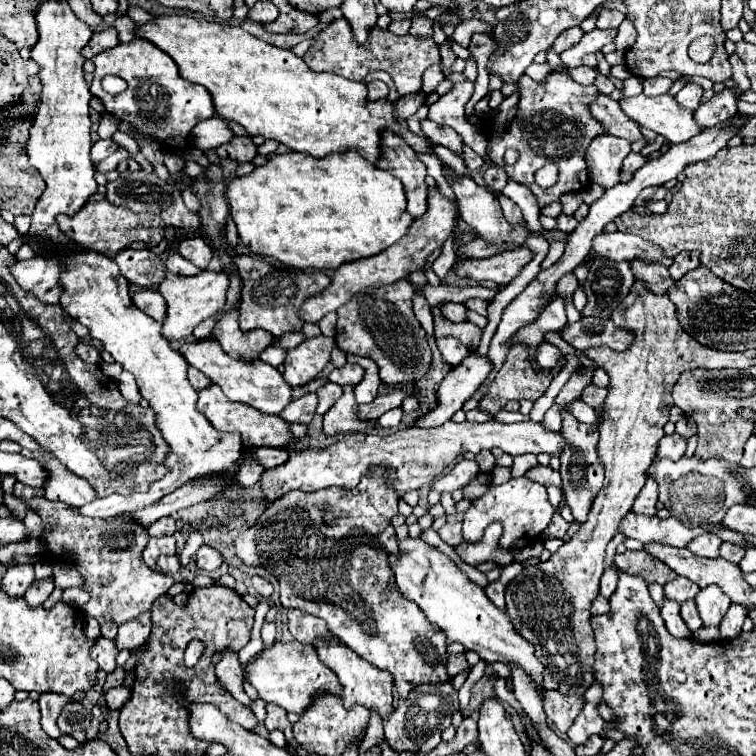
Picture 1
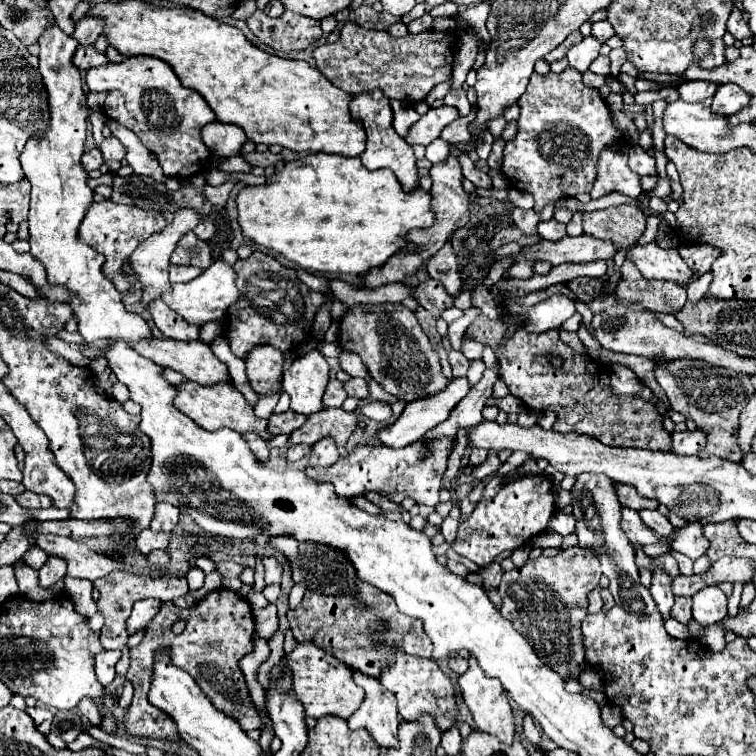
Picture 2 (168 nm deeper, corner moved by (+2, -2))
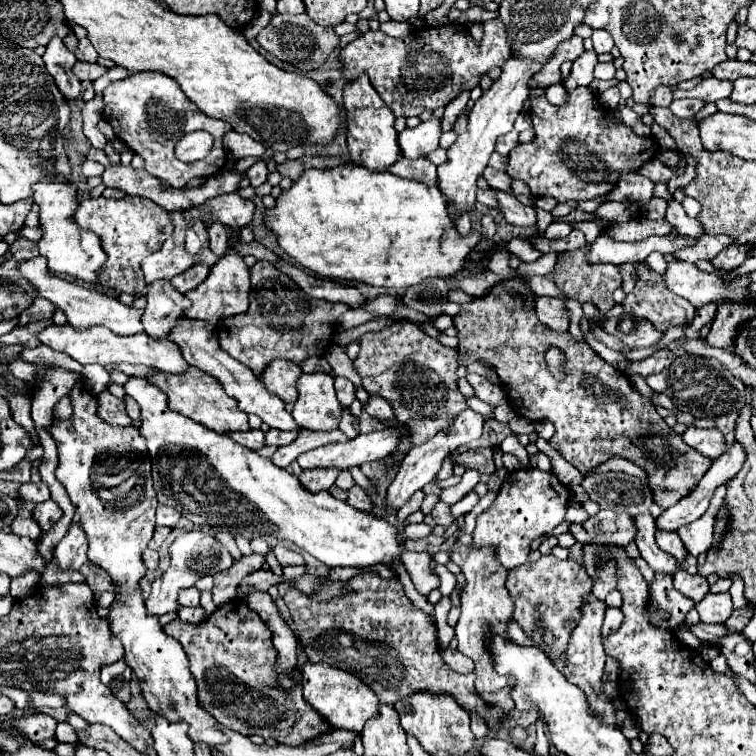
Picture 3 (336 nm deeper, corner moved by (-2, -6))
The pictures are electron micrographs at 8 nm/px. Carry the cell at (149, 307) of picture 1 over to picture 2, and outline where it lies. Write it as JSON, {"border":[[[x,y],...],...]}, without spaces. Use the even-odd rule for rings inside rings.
{"border":[[[161,299],[153,301],[153,305],[149,307],[149,313],[151,313],[151,319],[155,321],[157,329],[165,337],[183,339],[183,341],[197,341],[199,339],[199,327],[181,321],[183,317],[179,317],[175,311],[171,311]]]}

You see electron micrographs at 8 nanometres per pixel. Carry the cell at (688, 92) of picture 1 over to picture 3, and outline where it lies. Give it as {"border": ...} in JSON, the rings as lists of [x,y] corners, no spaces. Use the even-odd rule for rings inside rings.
{"border":[[[705,77],[703,81],[699,81],[689,91],[677,89],[673,93],[673,97],[677,97],[677,99],[681,99],[681,97],[695,97],[695,99],[701,99],[705,103],[711,103],[711,101],[719,101],[719,99],[729,97],[731,91],[733,91],[733,83],[731,81],[721,81],[721,79],[715,79],[715,77]]]}

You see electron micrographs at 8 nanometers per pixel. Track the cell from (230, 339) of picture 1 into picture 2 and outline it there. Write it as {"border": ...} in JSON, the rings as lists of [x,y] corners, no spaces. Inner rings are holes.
{"border":[[[257,345],[245,357],[245,369],[253,391],[273,393],[283,375],[283,353],[271,345]]]}

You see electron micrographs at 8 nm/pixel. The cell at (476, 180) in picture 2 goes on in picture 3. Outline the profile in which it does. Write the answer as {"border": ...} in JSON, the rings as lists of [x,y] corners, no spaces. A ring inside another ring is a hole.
{"border":[[[497,191],[497,199],[499,199],[499,205],[501,205],[501,213],[505,215],[505,219],[511,225],[537,227],[537,215],[535,215],[533,207],[521,205],[513,195],[503,193],[503,191]]]}

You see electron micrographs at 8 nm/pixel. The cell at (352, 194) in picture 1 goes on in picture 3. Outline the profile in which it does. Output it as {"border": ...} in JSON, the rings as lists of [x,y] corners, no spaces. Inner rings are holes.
{"border":[[[339,165],[339,167],[327,169],[327,171],[321,171],[321,169],[309,169],[309,171],[305,171],[303,177],[299,181],[295,181],[289,191],[281,193],[281,197],[277,199],[277,205],[273,209],[265,209],[263,215],[265,215],[265,225],[271,231],[275,231],[275,235],[279,239],[279,245],[303,269],[313,271],[317,277],[357,281],[357,283],[367,283],[367,285],[387,287],[387,289],[407,289],[407,287],[413,287],[413,285],[417,285],[417,283],[421,283],[423,279],[429,279],[429,277],[455,277],[463,269],[465,257],[469,255],[469,251],[481,239],[481,233],[479,231],[469,231],[465,237],[457,233],[457,229],[455,229],[455,225],[453,225],[453,221],[449,219],[449,213],[447,213],[447,201],[443,199],[443,193],[437,189],[437,185],[429,187],[429,185],[423,185],[419,181],[401,179],[397,175],[391,175],[389,171],[369,171],[369,169],[357,167],[357,165]]]}

